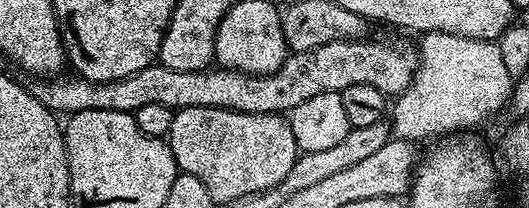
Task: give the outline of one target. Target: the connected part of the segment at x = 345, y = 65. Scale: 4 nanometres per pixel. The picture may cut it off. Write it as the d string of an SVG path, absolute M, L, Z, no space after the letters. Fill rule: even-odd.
M370 37L336 40L320 48L299 50L287 56L284 64L271 74L245 74L221 68L176 72L155 64L140 68L140 72L132 72L132 76L120 80L90 82L77 76L54 76L49 80L31 81L34 83L29 83L28 89L36 100L40 100L40 104L62 116L78 114L81 110L133 114L148 104L164 104L164 108L172 111L193 106L219 106L245 114L285 115L304 104L304 100L320 96L320 92L341 94L344 88L352 88L352 84L372 84L372 88L380 88L380 92L387 96L402 94L412 84L414 73L418 71L419 47L402 38L381 42Z

